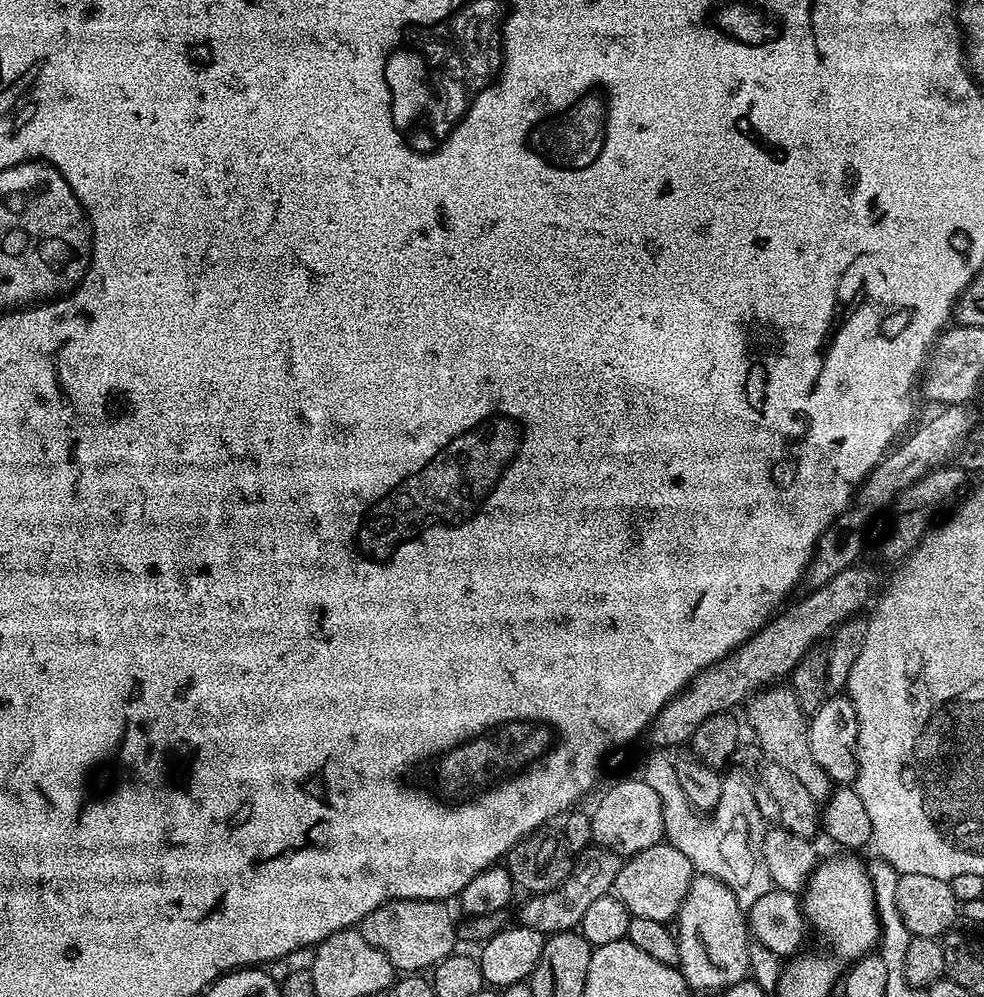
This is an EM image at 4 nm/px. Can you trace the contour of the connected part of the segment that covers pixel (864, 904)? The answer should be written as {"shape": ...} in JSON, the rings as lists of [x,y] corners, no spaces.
{"shape":[[[844,854],[841,860],[821,863],[806,885],[802,907],[813,929],[828,932],[832,952],[840,960],[855,962],[869,955],[880,938],[880,922],[876,916],[875,896],[865,865],[855,860],[855,855]]]}

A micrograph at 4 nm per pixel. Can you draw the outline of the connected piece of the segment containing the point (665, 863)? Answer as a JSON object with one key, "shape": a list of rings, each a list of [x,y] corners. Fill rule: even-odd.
{"shape":[[[661,842],[623,861],[612,892],[628,907],[632,916],[668,922],[671,921],[671,916],[673,919],[679,913],[693,879],[694,869],[690,858],[686,858],[672,844]]]}

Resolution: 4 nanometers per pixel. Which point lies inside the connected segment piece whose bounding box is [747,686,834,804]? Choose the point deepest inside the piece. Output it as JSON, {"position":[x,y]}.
{"position":[775,714]}

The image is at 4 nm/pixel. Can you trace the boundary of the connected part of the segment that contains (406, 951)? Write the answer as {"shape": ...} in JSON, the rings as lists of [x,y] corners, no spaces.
{"shape":[[[390,900],[360,921],[358,931],[370,946],[382,950],[382,954],[390,958],[393,969],[404,974],[420,974],[453,955],[455,948],[452,947],[458,941],[458,924],[452,921],[448,907],[447,903],[438,900]]]}

